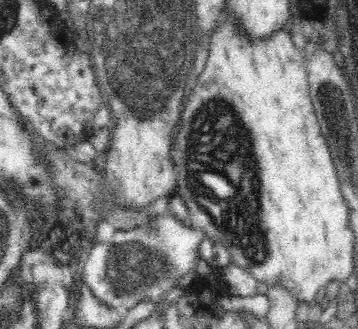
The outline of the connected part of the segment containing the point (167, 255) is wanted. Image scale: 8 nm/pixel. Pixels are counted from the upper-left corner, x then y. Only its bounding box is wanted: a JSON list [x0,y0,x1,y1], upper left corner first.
[79,213,206,309]

